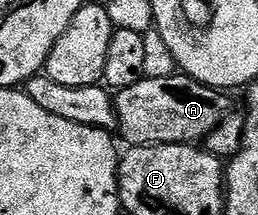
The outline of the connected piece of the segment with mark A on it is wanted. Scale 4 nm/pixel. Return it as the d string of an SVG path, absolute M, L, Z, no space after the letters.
M176 74L169 78L145 78L137 86L120 88L114 93L115 113L119 119L117 132L124 136L131 146L141 144L191 144L198 145L206 141L216 127L228 116L233 106L226 100L218 88L210 88L186 74Z

